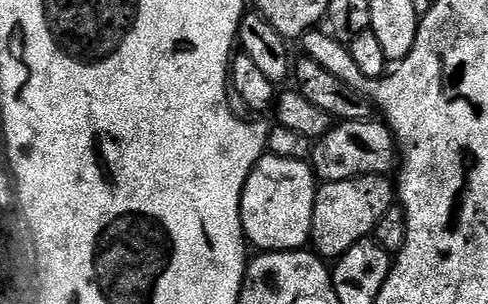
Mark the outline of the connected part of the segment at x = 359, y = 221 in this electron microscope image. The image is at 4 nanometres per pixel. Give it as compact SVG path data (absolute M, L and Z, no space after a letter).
M357 176L351 180L332 180L323 183L316 194L312 214L310 239L313 251L323 258L337 258L344 255L352 246L356 246L356 242L367 239L380 222L380 218L384 218L384 210L388 210L391 204L395 203L396 188L388 181L386 176Z

